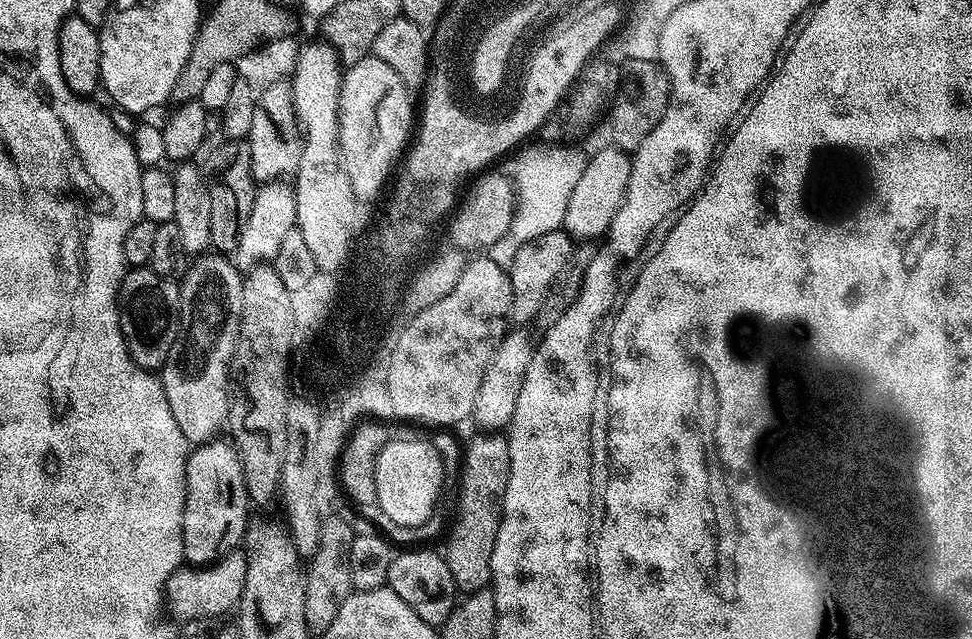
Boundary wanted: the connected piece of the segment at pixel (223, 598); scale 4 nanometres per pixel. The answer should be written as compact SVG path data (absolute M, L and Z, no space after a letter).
M244 550L231 552L223 560L204 567L181 566L168 580L166 602L176 614L175 619L196 620L199 616L224 616L235 609L242 598L246 586L246 568L248 553Z

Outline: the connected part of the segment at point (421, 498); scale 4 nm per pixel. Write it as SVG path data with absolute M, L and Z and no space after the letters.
M427 439L389 441L387 447L380 452L376 460L375 482L378 486L378 508L384 511L385 521L388 524L397 524L403 528L423 529L422 526L432 516L436 508L436 495L444 488L446 473L444 463L438 450Z

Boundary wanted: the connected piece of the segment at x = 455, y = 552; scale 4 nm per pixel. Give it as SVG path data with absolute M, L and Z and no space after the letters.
M484 430L473 438L462 452L460 483L460 513L452 524L448 545L442 548L446 566L454 574L454 582L461 593L480 592L492 583L490 558L494 554L494 538L498 538L498 526L506 482L510 478L510 450L507 435Z

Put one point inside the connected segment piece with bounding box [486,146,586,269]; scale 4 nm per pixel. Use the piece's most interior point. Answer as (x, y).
(545, 178)

